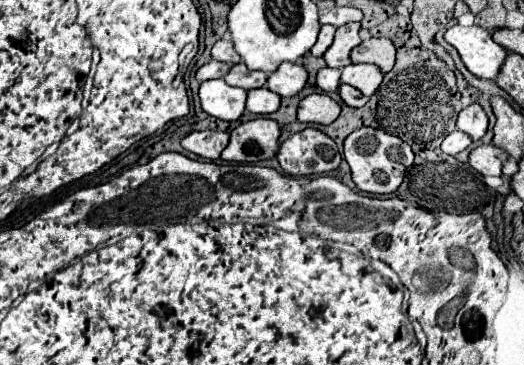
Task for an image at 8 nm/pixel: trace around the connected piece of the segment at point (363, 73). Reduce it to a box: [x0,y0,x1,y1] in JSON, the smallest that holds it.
[342,65,382,97]

